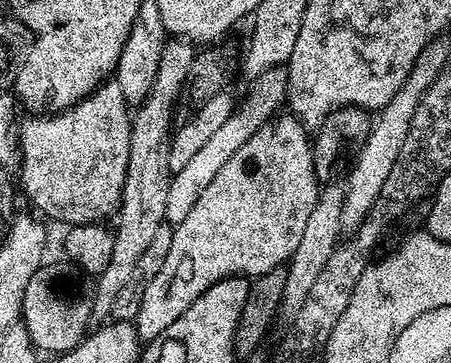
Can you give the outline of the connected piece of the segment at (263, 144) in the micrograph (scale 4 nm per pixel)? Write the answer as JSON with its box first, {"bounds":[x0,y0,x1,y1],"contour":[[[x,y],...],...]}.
{"bounds":[134,114,321,342],"contour":[[[294,114],[276,115],[260,126],[255,134],[218,171],[213,182],[206,186],[185,220],[174,225],[172,245],[161,265],[161,270],[145,286],[139,312],[134,318],[140,341],[149,342],[168,326],[173,326],[209,286],[230,276],[254,278],[269,270],[286,265],[301,242],[305,222],[313,214],[319,200],[321,185],[315,178],[315,163],[311,153],[313,144],[308,129]]]}

